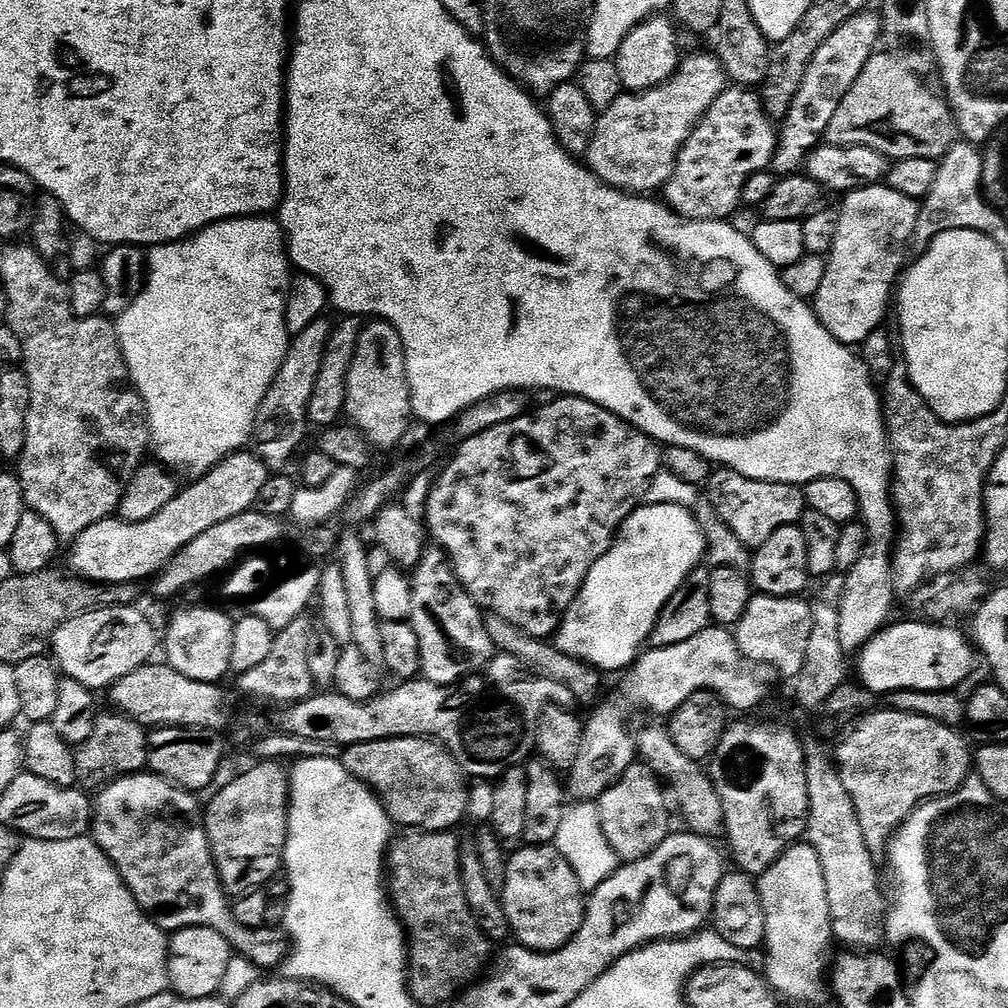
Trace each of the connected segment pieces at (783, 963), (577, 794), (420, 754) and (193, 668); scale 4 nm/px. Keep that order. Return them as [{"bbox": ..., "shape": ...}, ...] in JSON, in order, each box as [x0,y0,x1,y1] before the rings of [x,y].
[{"bbox":[756,842,834,1004],"shape":[[[797,842],[780,855],[778,862],[770,866],[756,880],[756,889],[764,907],[764,942],[768,948],[764,956],[763,975],[766,983],[781,1001],[792,1004],[820,1004],[826,996],[826,973],[830,968],[828,947],[834,944],[830,902],[826,898],[826,878],[822,874],[822,862],[807,842]]]},{"bbox":[566,700,636,802],"shape":[[[608,700],[592,717],[587,717],[582,750],[578,750],[578,758],[566,774],[567,795],[576,802],[599,801],[600,795],[617,784],[624,772],[633,767],[636,759],[633,737],[624,733],[624,704],[620,700]]]},{"bbox":[342,736,469,832],"shape":[[[418,736],[362,742],[344,749],[342,762],[356,780],[372,789],[393,825],[404,830],[452,832],[468,812],[469,781],[443,745]]]},{"bbox":[162,608,233,684],"shape":[[[184,608],[172,616],[168,624],[168,633],[162,636],[162,652],[165,652],[166,662],[178,674],[186,674],[186,678],[194,678],[198,682],[215,684],[223,681],[224,675],[230,672],[230,638],[232,637],[233,617],[219,612],[216,608]]]}]

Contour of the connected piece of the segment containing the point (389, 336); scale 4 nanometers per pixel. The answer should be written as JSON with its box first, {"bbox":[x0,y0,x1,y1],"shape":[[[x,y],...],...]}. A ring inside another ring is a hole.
{"bbox":[344,318,413,449],"shape":[[[379,318],[365,323],[360,330],[360,337],[354,350],[354,360],[350,362],[350,374],[346,378],[346,402],[344,411],[351,427],[361,433],[373,449],[392,448],[408,432],[408,423],[413,423],[412,399],[408,389],[408,375],[406,374],[406,358],[402,338],[392,324]]]}

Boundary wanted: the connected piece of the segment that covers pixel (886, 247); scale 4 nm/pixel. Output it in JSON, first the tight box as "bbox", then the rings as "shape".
{"bbox":[814,182,920,346],"shape":[[[884,182],[856,188],[843,200],[836,217],[834,246],[826,257],[826,278],[822,278],[814,298],[814,311],[838,342],[859,346],[883,325],[880,323],[888,312],[888,303],[893,303],[894,289],[906,264],[904,247],[916,231],[920,204]]]}

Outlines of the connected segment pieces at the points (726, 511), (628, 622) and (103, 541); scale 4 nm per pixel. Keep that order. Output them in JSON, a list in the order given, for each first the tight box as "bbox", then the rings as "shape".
[{"bbox":[706,467,806,550],"shape":[[[717,467],[706,485],[706,499],[712,503],[714,510],[738,534],[738,538],[750,550],[755,550],[782,526],[799,524],[804,517],[806,505],[803,487],[769,480],[755,480],[738,474],[732,468]]]},{"bbox":[554,502,704,673],"shape":[[[661,502],[658,504],[643,503],[639,508],[635,508],[627,518],[624,524],[616,533],[616,539],[612,541],[612,545],[606,550],[606,554],[602,554],[602,558],[598,558],[598,562],[594,562],[594,566],[590,570],[590,574],[586,574],[584,585],[580,587],[580,592],[574,598],[574,602],[568,607],[564,614],[563,620],[560,622],[560,630],[554,637],[555,647],[565,652],[567,656],[573,656],[576,660],[582,660],[586,664],[592,665],[593,668],[601,673],[620,672],[632,667],[636,663],[638,653],[648,644],[648,636],[654,630],[656,620],[660,617],[660,611],[666,606],[666,602],[670,602],[670,598],[674,594],[674,590],[678,590],[682,586],[682,582],[688,577],[692,571],[701,567],[704,560],[704,535],[698,526],[693,509],[691,507],[683,508],[680,504],[667,504]]]},{"bbox":[68,450,270,584],"shape":[[[237,450],[231,456],[227,456],[221,464],[215,464],[204,476],[197,476],[191,481],[189,488],[181,487],[175,498],[166,502],[154,518],[146,518],[146,522],[126,522],[119,518],[109,518],[94,522],[94,526],[86,526],[82,534],[78,534],[71,541],[68,552],[68,564],[71,575],[80,577],[81,580],[90,580],[93,584],[134,584],[144,582],[144,579],[155,577],[164,571],[164,568],[178,555],[184,547],[198,534],[206,534],[214,526],[226,522],[230,518],[238,518],[238,514],[246,514],[253,511],[256,499],[266,486],[270,475],[270,469],[255,451]]]}]

